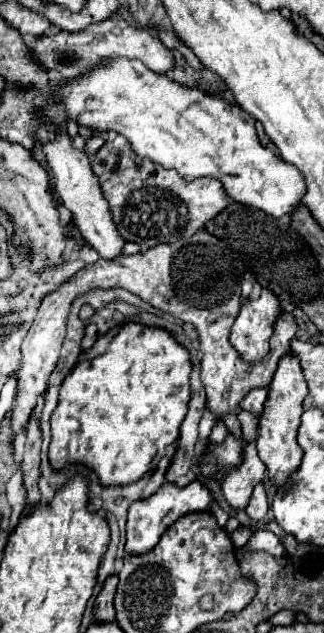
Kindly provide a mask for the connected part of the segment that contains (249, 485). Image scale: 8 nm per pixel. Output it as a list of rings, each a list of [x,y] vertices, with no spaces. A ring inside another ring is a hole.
[[[248,443],[244,451],[244,461],[240,467],[228,471],[226,479],[222,481],[222,493],[228,505],[236,511],[246,509],[252,489],[262,481],[266,473],[266,465],[260,461],[256,453],[256,445]]]

